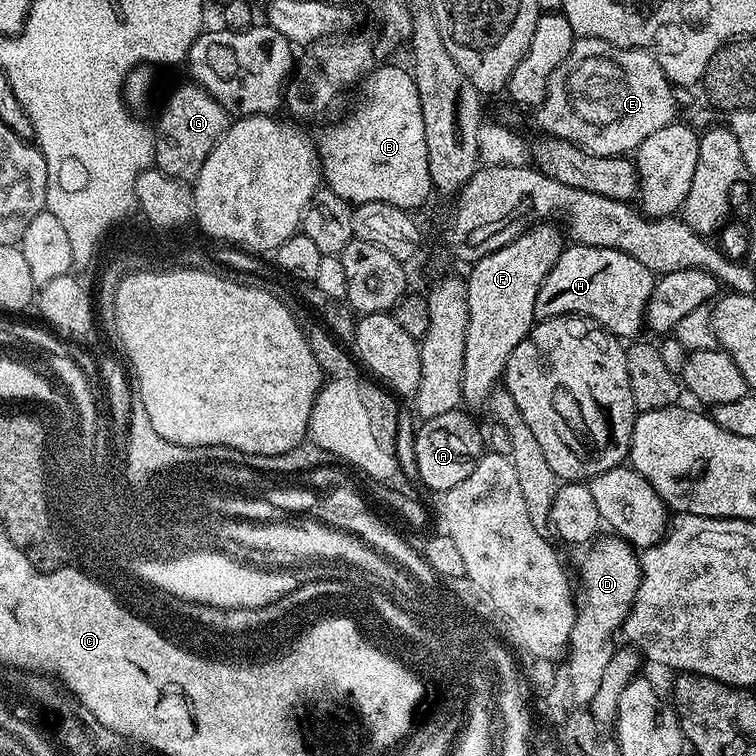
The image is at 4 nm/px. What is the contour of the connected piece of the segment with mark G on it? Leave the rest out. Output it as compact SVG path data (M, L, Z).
M195 82L180 84L164 100L164 109L154 123L154 164L170 178L195 181L202 162L222 138L230 123L230 114L205 88Z

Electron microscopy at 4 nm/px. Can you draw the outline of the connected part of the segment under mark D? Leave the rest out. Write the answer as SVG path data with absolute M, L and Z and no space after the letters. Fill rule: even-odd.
M617 536L601 537L582 562L582 595L577 595L576 620L566 654L566 677L572 685L577 705L589 705L602 682L607 663L616 649L612 636L623 627L641 582L639 555L627 541Z

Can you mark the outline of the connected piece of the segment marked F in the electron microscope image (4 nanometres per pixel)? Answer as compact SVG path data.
M552 222L531 225L518 238L502 246L502 250L494 250L494 254L486 254L486 258L471 265L472 273L466 276L468 325L466 358L462 362L463 403L469 404L469 409L483 409L487 405L493 389L501 383L514 346L518 346L537 323L534 302L538 290L542 290L546 274L550 274L554 262L558 262L566 247L565 233L561 229L560 233L554 225Z

